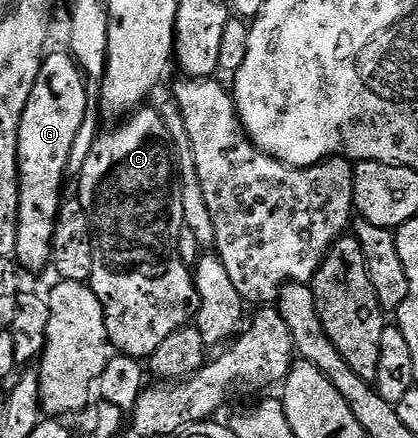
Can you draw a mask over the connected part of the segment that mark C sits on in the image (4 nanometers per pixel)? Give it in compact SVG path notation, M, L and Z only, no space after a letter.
M146 105L125 116L119 123L122 124L119 127L112 128L111 131L103 130L92 145L91 152L85 158L83 171L76 176L76 183L78 183L76 198L80 201L80 205L84 205L84 209L90 215L90 226L96 232L94 264L92 265L92 277L90 278L89 286L96 297L99 298L100 305L103 306L109 346L115 352L129 355L132 359L146 361L149 360L153 351L162 344L164 337L172 337L172 333L176 333L176 329L187 326L197 316L198 290L194 284L193 270L178 254L177 238L182 227L186 226L184 205L182 204L182 189L179 186L180 179L176 174L176 163L174 167L174 155L170 152L170 147L172 148L170 135L164 121L161 119L161 113L158 109L150 108L150 105Z

